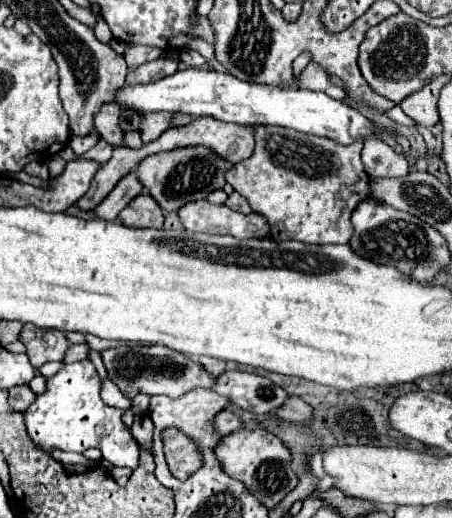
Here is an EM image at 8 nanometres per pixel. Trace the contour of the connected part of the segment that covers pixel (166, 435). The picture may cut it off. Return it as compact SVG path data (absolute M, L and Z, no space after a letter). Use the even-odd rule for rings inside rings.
M165 428L161 432L161 438L163 438L163 452L167 466L175 478L185 480L203 466L199 446L181 430Z

